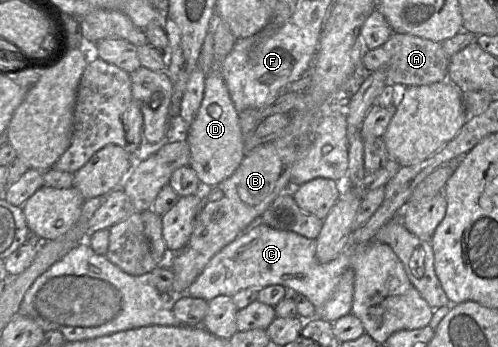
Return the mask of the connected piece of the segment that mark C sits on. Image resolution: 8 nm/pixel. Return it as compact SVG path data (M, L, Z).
M261 223L244 231L215 254L185 294L209 302L220 295L232 297L246 288L282 285L290 293L299 293L308 298L317 310L316 317L333 323L351 313L354 289L351 254L357 248L349 246L330 262L320 263L316 257L316 239L276 230Z

